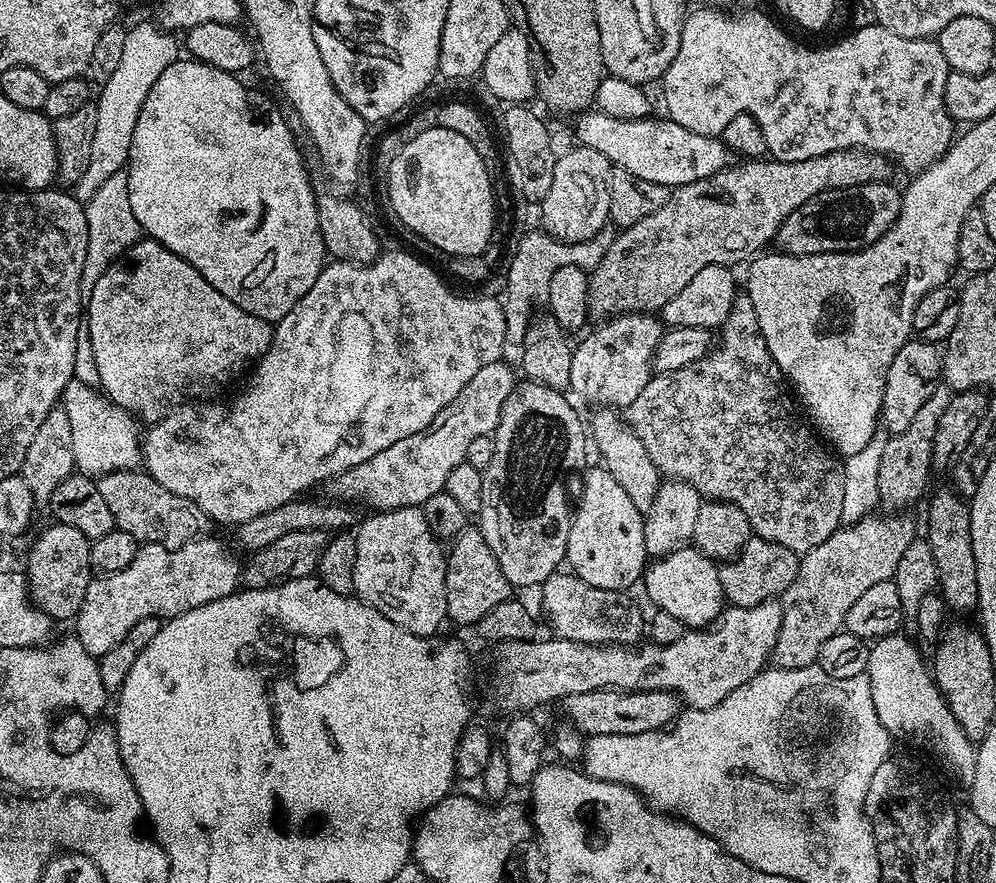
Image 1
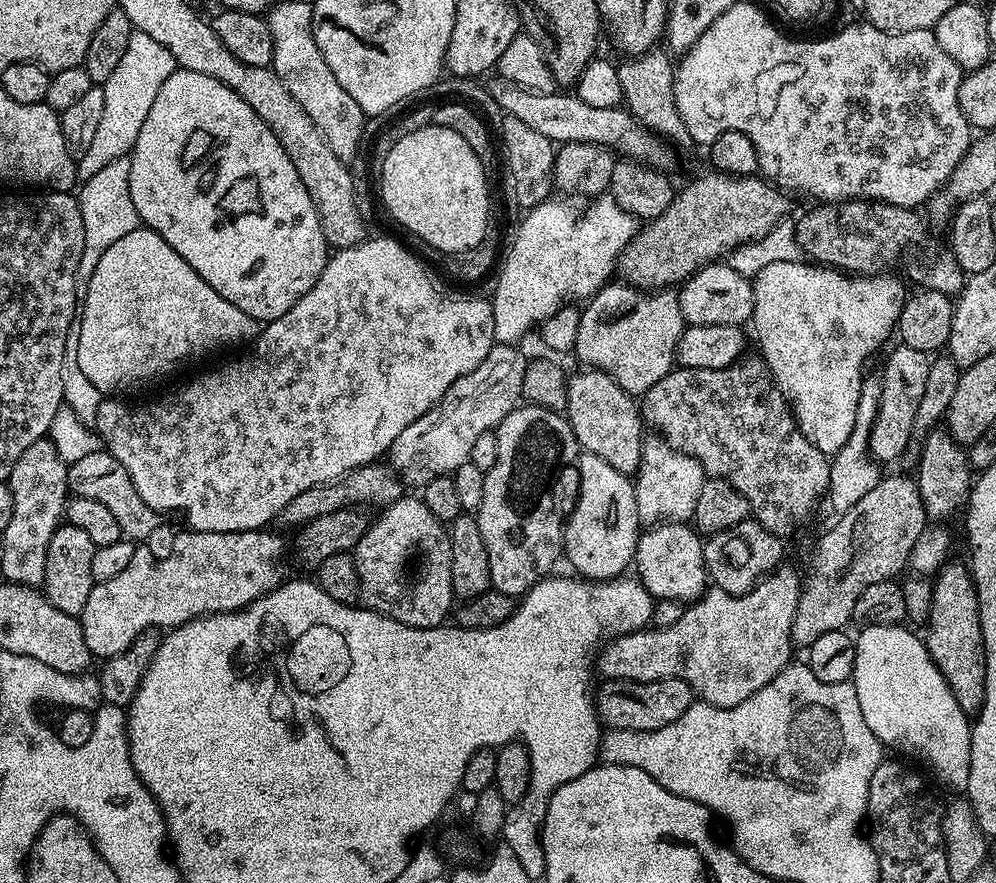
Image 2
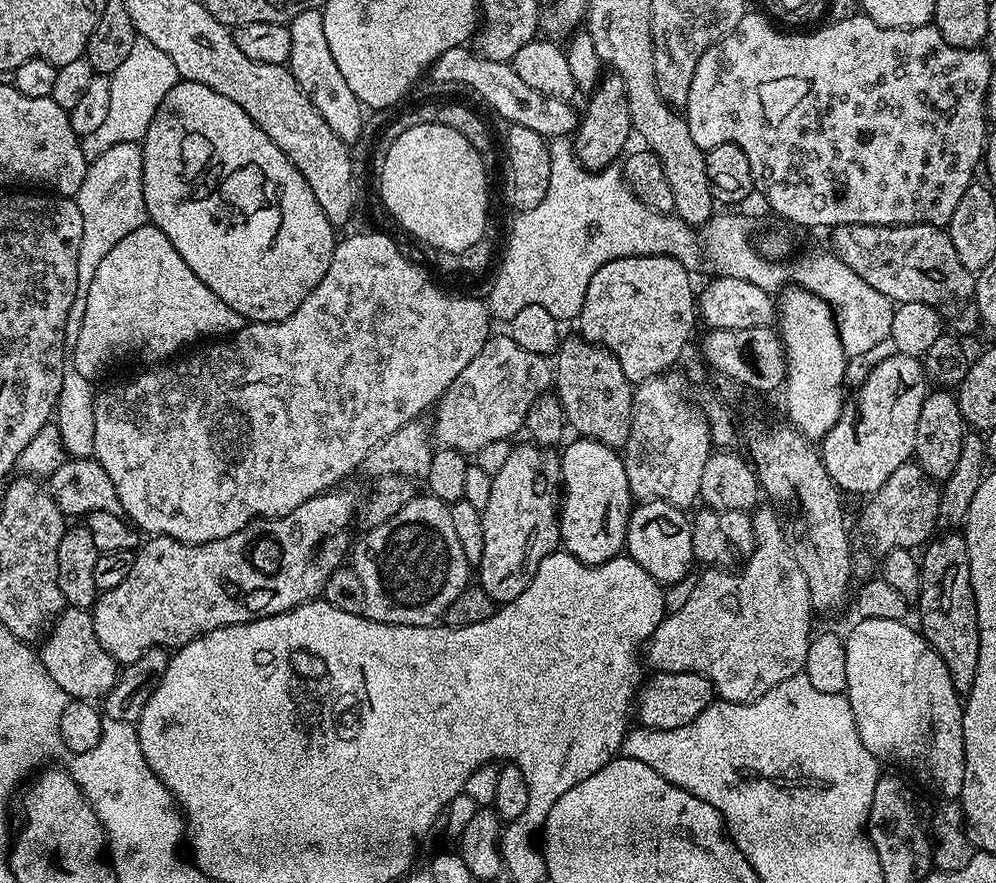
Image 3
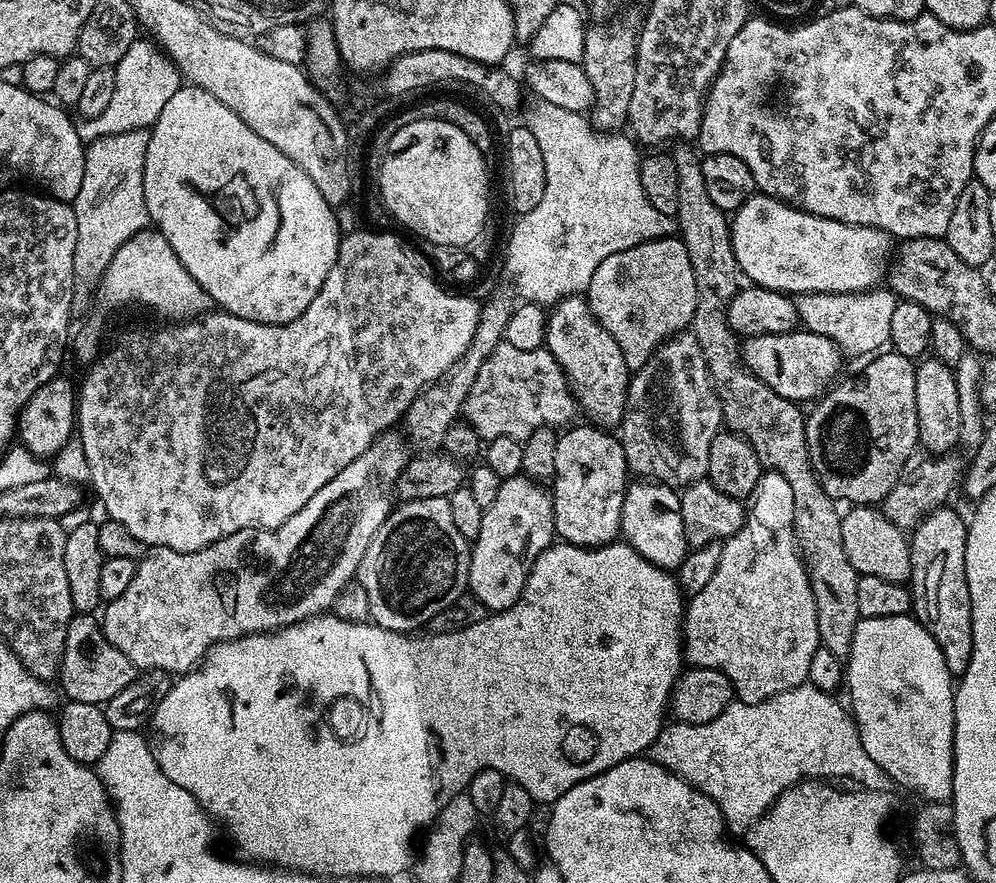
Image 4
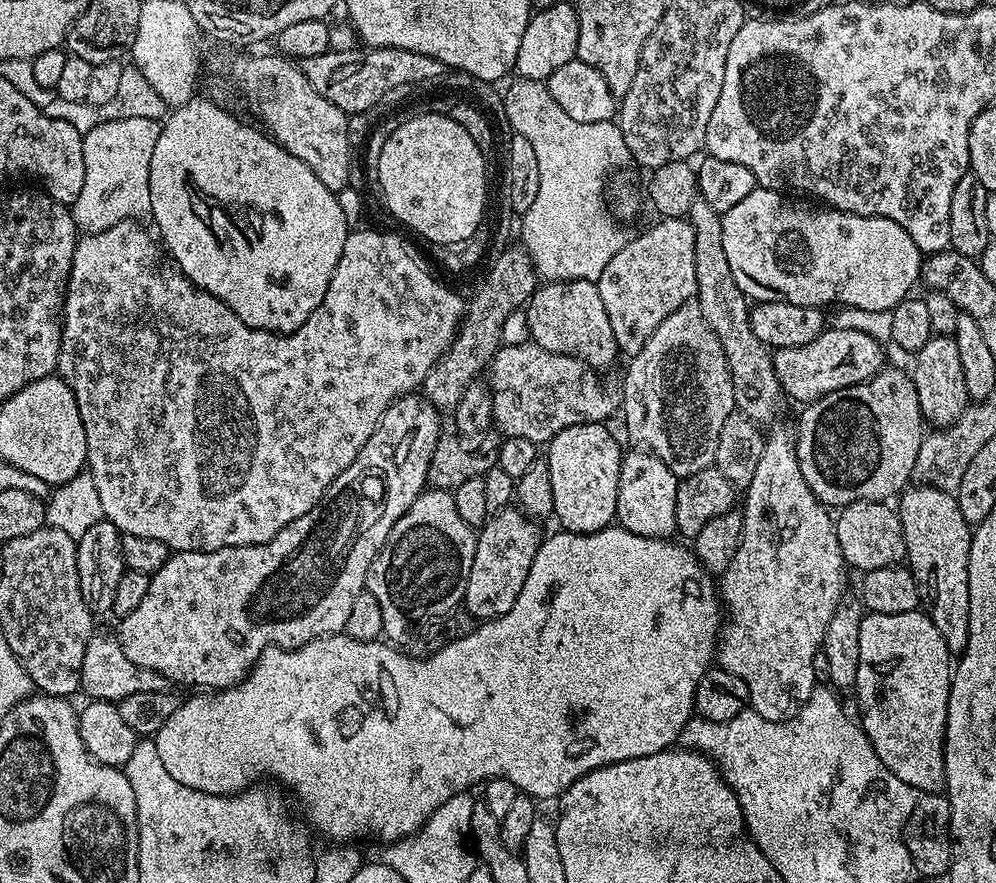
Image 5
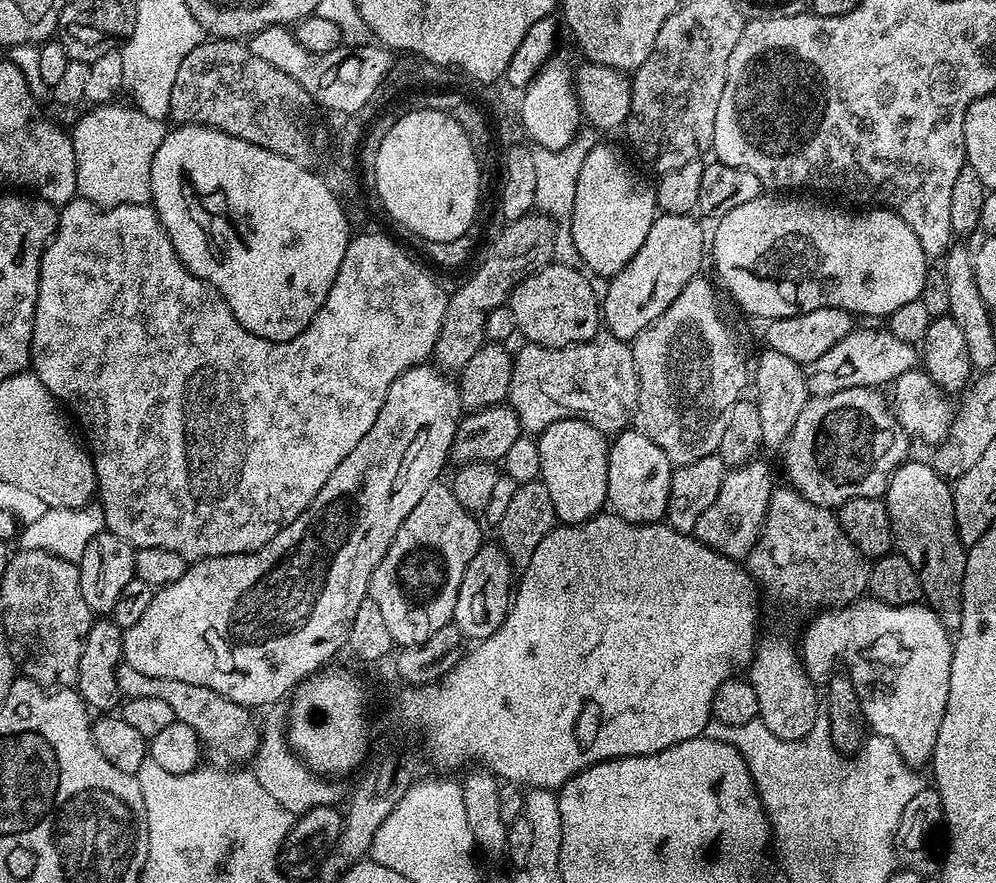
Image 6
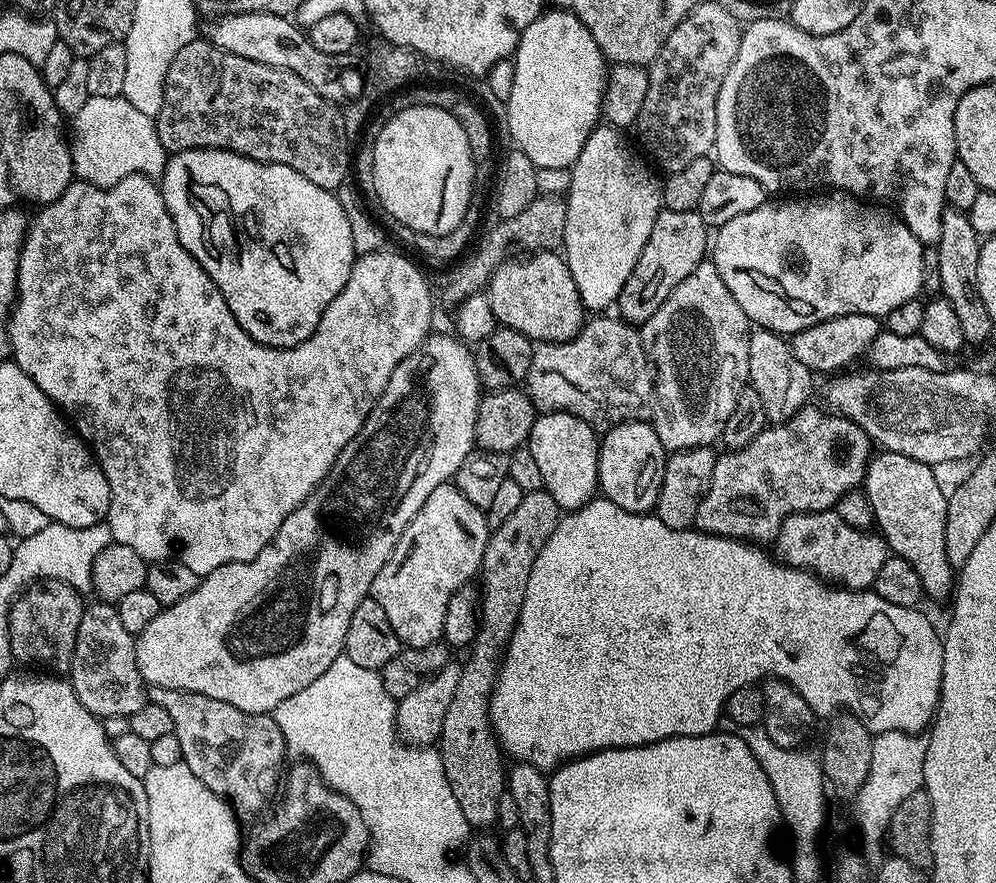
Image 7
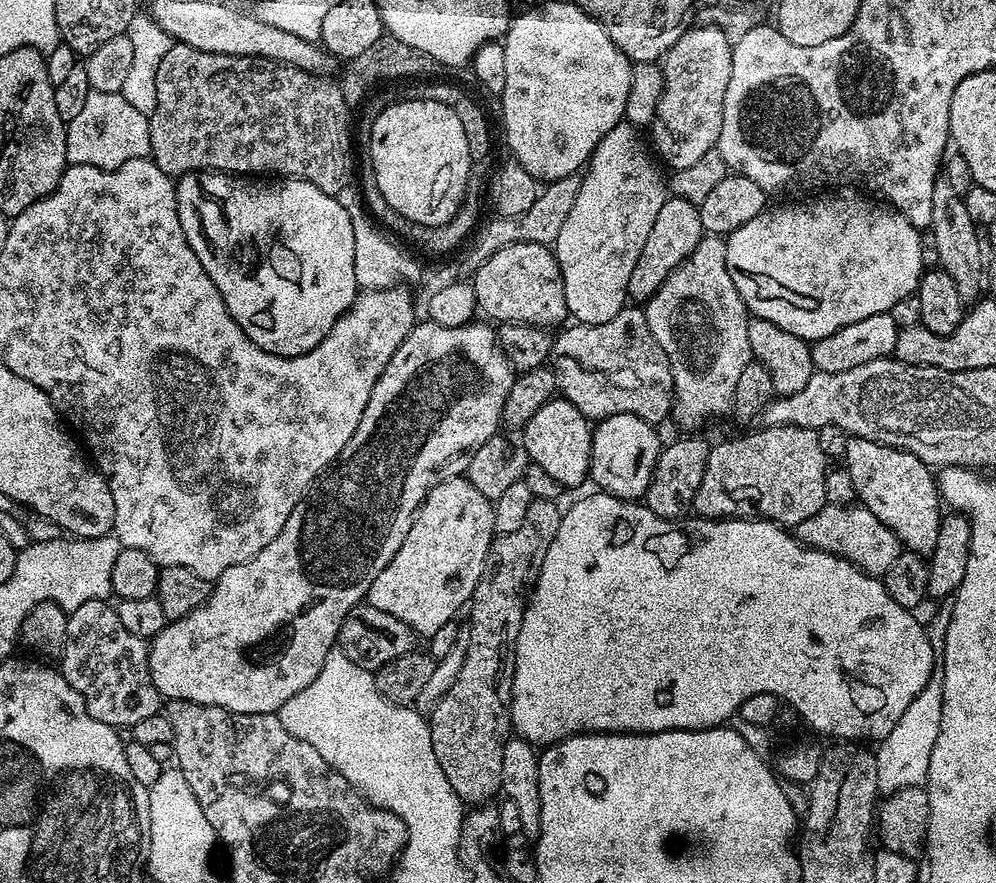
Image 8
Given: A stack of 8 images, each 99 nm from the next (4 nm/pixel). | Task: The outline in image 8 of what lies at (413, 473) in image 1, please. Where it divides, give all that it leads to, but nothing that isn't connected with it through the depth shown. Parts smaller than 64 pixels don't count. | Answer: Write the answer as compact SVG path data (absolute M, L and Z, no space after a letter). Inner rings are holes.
M626 306L610 322L573 323L571 327L560 330L565 332L557 331L552 342L550 367L556 374L556 387L563 399L578 406L581 414L592 422L614 414L634 414L653 426L669 419L672 411L670 358L654 342L643 307Z

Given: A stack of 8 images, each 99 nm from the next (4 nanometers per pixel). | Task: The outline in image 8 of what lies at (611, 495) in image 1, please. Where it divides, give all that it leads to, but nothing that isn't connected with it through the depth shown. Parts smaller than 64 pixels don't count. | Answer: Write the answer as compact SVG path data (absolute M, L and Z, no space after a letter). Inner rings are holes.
M553 398L544 403L538 410L538 414L534 414L534 418L530 418L530 422L524 424L522 443L526 451L528 451L529 461L542 466L542 470L546 470L546 474L550 474L550 478L554 478L554 482L558 482L561 489L568 490L568 488L578 487L583 480L587 481L589 479L592 430L593 425L587 416L581 414L578 406L574 406L563 398Z

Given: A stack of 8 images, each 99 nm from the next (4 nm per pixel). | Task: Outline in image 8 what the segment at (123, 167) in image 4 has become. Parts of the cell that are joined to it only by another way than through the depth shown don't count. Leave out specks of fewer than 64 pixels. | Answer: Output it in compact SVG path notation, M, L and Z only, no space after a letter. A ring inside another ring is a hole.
M88 92L82 111L66 124L66 158L69 165L85 164L111 170L134 158L151 157L148 117L149 113L130 106L120 92Z

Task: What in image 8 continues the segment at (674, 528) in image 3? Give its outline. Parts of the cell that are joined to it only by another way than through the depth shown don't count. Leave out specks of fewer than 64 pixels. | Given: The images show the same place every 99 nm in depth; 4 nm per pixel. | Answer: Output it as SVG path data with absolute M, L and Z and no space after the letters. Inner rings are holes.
M614 414L599 421L592 430L592 445L590 446L590 480L601 492L609 492L619 500L639 501L650 486L650 478L654 474L654 466L660 457L662 439L653 425L634 414Z

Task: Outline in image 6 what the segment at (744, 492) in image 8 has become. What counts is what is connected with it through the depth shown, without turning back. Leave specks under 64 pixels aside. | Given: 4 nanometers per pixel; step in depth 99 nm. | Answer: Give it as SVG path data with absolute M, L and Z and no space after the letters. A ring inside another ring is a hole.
M851 388L850 390L838 390L838 394L830 394L829 396L812 396L806 402L806 406L802 406L802 414L798 414L798 422L794 422L794 430L790 430L790 438L783 441L782 453L784 452L784 472L788 475L787 483L796 491L802 493L810 502L814 502L823 508L833 510L839 509L840 505L846 503L847 500L854 498L880 498L888 489L888 483L892 481L892 475L895 474L897 466L909 459L908 443L910 437L905 432L903 426L898 423L896 416L892 413L889 401L886 399L885 393L876 388ZM754 459L749 464L743 464L741 468L725 471L722 490L718 490L714 506L705 510L696 523L696 539L710 546L710 550L722 554L727 560L747 561L750 550L760 537L769 497L767 491L760 492L760 479L768 472L767 466L760 463L759 459Z

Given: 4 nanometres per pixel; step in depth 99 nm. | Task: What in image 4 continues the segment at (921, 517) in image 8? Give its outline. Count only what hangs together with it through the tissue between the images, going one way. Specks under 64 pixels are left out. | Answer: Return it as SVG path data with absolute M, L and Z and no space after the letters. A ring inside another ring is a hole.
M949 506L934 509L910 532L912 550L912 612L934 638L946 666L959 674L966 670L972 653L972 607L966 582L966 538L968 526Z

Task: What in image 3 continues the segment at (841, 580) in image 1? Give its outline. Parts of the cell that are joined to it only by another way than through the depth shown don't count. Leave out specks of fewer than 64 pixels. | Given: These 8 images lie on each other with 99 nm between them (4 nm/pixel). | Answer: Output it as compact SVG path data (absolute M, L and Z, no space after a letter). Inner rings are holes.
M914 462L903 464L865 501L867 504L858 518L858 534L877 556L892 549L914 550L933 537L938 526L939 501L939 487L929 480L920 466Z

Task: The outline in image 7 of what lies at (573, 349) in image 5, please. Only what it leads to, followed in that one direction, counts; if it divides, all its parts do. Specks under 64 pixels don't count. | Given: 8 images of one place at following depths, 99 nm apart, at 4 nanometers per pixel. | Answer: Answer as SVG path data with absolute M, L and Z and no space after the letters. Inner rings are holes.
M556 250L534 252L523 258L509 258L502 266L498 266L489 280L486 294L490 298L497 325L518 330L534 342L561 344L577 336L586 323L586 309L578 294L578 286L574 286L574 274L570 274L570 266Z

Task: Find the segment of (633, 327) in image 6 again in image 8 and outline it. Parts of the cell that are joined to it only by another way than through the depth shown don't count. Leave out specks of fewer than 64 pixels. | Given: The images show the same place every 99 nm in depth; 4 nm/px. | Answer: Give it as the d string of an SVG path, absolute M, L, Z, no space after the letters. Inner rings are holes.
M672 196L665 199L662 210L658 210L658 218L654 218L654 226L646 237L646 246L642 246L642 254L638 254L638 262L634 262L634 274L630 274L628 283L628 300L646 302L659 288L672 271L692 253L694 246L703 240L706 233L702 226L700 209L695 204L682 198Z

